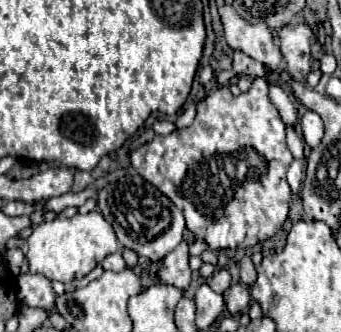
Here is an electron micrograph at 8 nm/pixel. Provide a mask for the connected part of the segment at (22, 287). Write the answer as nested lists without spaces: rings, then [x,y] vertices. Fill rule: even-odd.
[[[19,274],[17,298],[21,304],[49,310],[49,308],[55,308],[57,296],[55,296],[51,282],[45,276],[41,276],[41,274]]]

